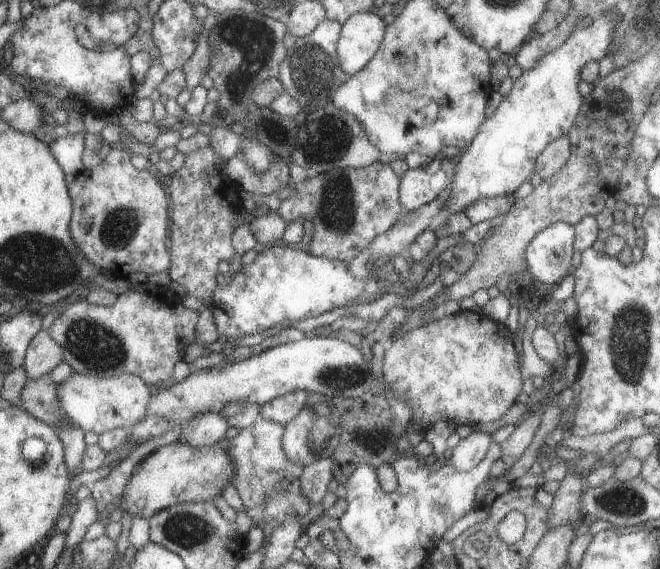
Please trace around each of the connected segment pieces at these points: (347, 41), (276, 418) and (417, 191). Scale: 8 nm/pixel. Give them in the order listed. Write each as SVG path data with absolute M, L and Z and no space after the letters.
M356 12L341 25L334 50L345 77L361 70L375 54L385 34L385 23L381 19L373 12Z
M303 390L287 392L274 399L261 408L261 418L277 424L287 424L303 407L305 407L307 394Z
M433 157L423 168L407 169L398 184L398 201L408 212L431 202L453 178L453 160Z

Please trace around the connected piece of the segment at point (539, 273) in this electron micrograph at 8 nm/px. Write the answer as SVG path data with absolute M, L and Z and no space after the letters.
M557 221L537 232L524 251L529 274L545 283L558 283L571 268L574 228Z

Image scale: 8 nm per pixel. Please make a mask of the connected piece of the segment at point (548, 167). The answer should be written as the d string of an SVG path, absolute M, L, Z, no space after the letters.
M561 135L552 140L535 157L532 174L537 174L539 178L545 179L557 172L569 156L569 141L567 135Z

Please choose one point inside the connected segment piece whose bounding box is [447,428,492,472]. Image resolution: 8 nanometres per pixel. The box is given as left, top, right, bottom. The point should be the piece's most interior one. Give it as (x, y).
(470, 450)

